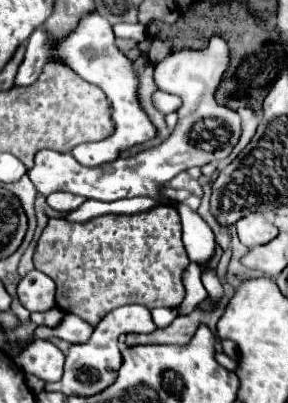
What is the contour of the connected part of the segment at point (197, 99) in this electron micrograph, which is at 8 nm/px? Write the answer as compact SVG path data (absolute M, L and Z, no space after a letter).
M213 35L205 49L181 49L171 53L155 67L157 87L161 91L179 95L183 101L183 105L179 107L179 123L167 141L139 155L119 157L99 167L83 167L75 161L71 153L43 149L35 155L33 169L27 171L29 179L35 183L37 191L45 197L55 191L71 191L97 201L117 201L141 195L141 197L153 197L163 205L165 203L175 205L175 201L159 195L159 187L165 185L179 171L185 171L189 167L203 167L211 161L221 161L229 157L229 153L233 151L233 147L241 137L239 113L215 101L215 91L227 67L229 67L229 47L221 35Z

